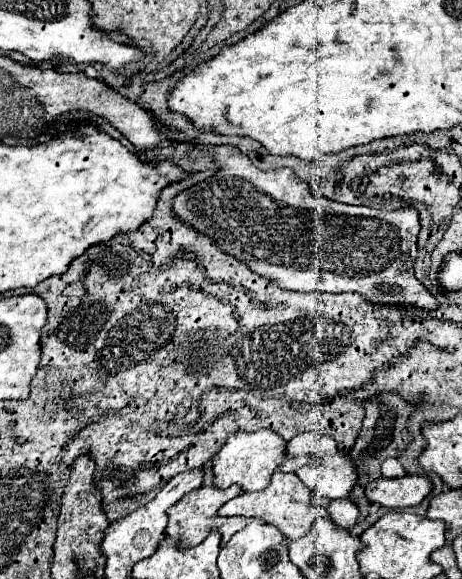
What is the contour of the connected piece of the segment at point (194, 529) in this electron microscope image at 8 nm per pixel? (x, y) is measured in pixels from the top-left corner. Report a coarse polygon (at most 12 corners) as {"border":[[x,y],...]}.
{"border":[[200,487],[168,509],[166,535],[182,547],[222,533],[222,547],[252,519],[220,517],[226,501],[240,495]]}

